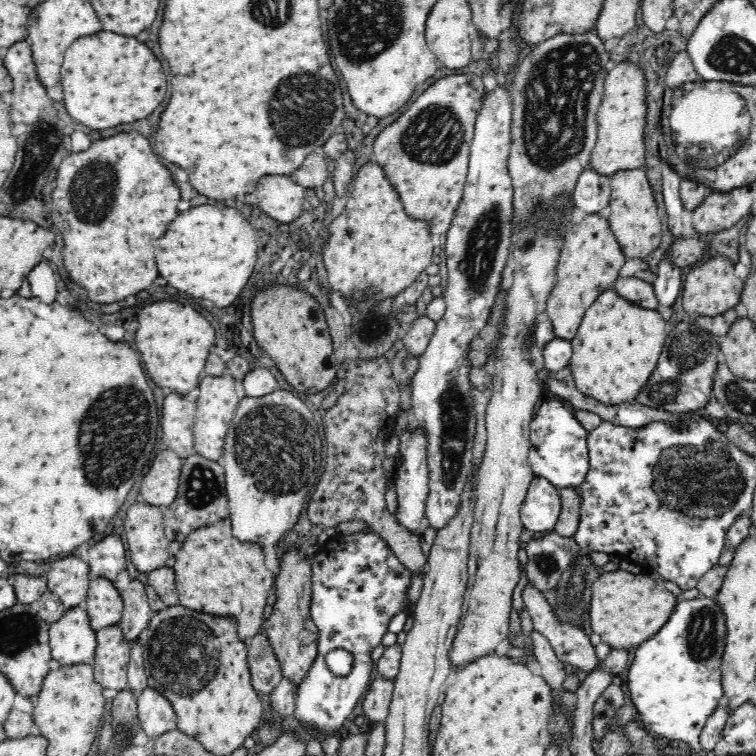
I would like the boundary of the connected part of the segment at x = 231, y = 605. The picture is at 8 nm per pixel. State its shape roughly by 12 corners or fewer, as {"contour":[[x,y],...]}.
{"contour":[[229,517],[176,554],[179,604],[262,631],[275,578]]}

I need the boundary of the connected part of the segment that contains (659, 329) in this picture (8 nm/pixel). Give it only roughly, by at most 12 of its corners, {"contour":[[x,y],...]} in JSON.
{"contour":[[606,289],[585,312],[569,380],[606,405],[636,400],[669,328]]}

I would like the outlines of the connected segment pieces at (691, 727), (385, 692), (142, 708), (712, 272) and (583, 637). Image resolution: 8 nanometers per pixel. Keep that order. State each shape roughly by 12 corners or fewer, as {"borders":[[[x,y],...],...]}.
{"borders":[[[678,599],[636,647],[643,726],[698,746],[722,689],[726,616]],[[376,678],[362,700],[370,724],[383,723],[393,697],[393,680]],[[150,686],[137,697],[144,734],[178,729],[171,702]],[[711,258],[690,269],[686,315],[718,316],[740,302],[735,263]],[[521,589],[534,630],[581,675],[601,668],[588,634],[556,619],[550,595]]]}

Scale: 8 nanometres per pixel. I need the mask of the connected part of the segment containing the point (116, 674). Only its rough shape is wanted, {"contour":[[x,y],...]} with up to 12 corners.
{"contour":[[119,625],[95,631],[95,680],[127,688],[130,643]]}

